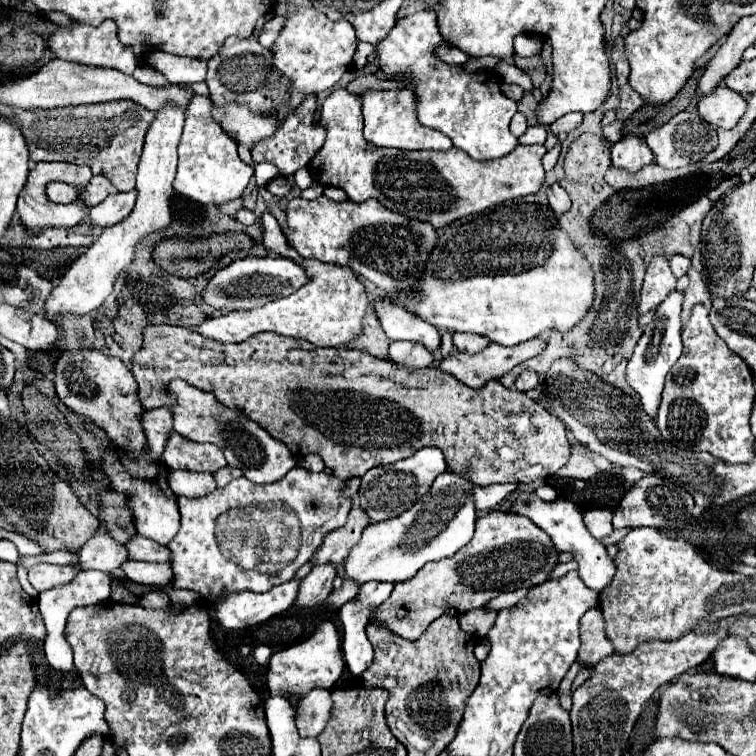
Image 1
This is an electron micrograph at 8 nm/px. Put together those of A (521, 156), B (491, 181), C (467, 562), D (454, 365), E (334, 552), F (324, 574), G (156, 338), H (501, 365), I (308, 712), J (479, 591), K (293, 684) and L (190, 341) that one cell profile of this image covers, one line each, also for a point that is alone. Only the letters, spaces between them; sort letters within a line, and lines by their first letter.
A B
C J
D H
E
F
G L
I
K

